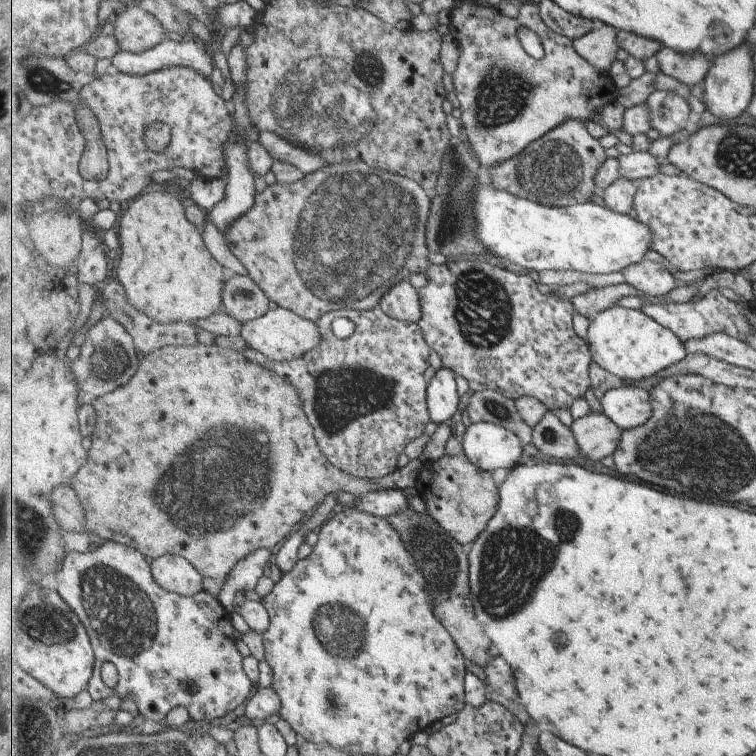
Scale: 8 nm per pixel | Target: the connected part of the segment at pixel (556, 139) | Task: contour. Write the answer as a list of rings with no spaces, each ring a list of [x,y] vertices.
[[[567,120],[532,142],[519,156],[489,168],[489,174],[497,190],[507,190],[519,198],[552,207],[564,207],[597,199],[595,177],[606,160],[603,146],[589,134],[586,124]]]

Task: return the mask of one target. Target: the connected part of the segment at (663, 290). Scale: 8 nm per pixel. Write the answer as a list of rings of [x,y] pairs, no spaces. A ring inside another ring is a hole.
[[[643,259],[622,272],[627,284],[635,286],[643,297],[656,299],[668,296],[677,288],[677,279],[659,262]]]

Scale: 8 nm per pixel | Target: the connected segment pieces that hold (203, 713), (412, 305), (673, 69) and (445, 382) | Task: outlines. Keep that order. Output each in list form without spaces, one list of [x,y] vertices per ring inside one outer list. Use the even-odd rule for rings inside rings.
[[[105,541],[99,546],[90,546],[82,552],[71,552],[67,554],[64,559],[62,568],[57,572],[52,584],[57,588],[59,594],[66,600],[70,607],[77,612],[77,616],[84,622],[85,628],[88,630],[89,636],[92,639],[93,648],[96,651],[96,668],[89,683],[88,690],[94,700],[105,700],[111,695],[116,695],[118,698],[127,698],[133,696],[134,702],[140,713],[146,719],[151,719],[157,722],[164,722],[165,716],[175,708],[175,706],[185,706],[187,708],[190,718],[195,720],[213,720],[225,716],[227,712],[235,710],[237,706],[241,706],[243,702],[248,702],[250,697],[256,691],[256,686],[251,682],[251,678],[245,674],[243,670],[243,656],[239,653],[237,648],[237,640],[235,640],[235,628],[231,624],[229,610],[225,596],[214,596],[206,590],[201,591],[195,596],[185,596],[175,592],[165,590],[163,586],[157,584],[156,578],[152,573],[152,566],[147,564],[145,554],[140,550],[123,543]],[[105,662],[112,662],[119,674],[119,680],[115,688],[109,688],[101,680],[101,668]]]
[[[405,280],[394,286],[381,299],[379,306],[385,314],[405,322],[419,323],[422,317],[420,291]]]
[[[665,46],[659,50],[659,54],[656,54],[656,60],[661,72],[681,80],[691,87],[701,84],[708,77],[713,64],[713,58],[709,58],[701,52],[681,54],[675,48]]]
[[[442,366],[428,385],[428,408],[433,422],[443,424],[451,420],[461,406],[461,396],[457,392],[457,374],[451,368]]]

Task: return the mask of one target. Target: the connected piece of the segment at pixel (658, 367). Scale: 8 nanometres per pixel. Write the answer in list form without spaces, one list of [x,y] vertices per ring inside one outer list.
[[[614,306],[590,322],[586,340],[594,362],[619,378],[646,378],[661,373],[687,358],[685,341],[641,309]]]

